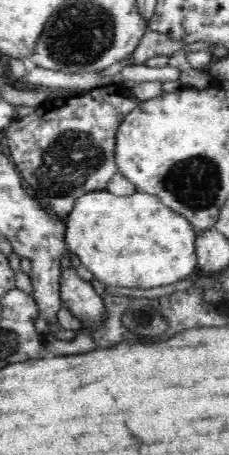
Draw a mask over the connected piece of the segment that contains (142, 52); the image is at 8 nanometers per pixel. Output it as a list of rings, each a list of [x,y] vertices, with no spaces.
[[[146,32],[144,40],[140,42],[140,46],[134,50],[132,56],[128,56],[128,64],[146,64],[148,58],[156,58],[156,56],[170,56],[176,52],[176,50],[188,50],[186,42],[182,40],[174,40],[166,34],[160,34],[160,32]]]

